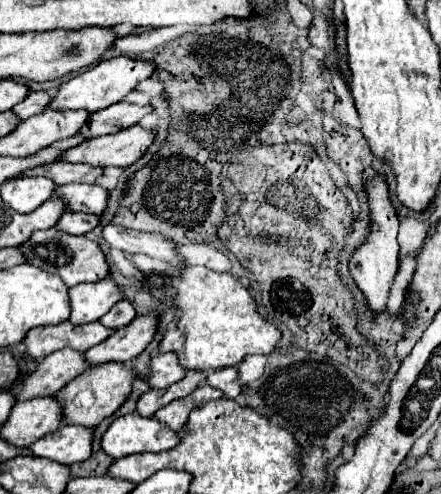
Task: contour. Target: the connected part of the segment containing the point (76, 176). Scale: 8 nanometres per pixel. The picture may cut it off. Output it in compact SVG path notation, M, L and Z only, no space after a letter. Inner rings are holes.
M60 160L60 162L54 162L54 164L32 168L30 172L26 172L22 176L46 176L46 178L52 178L58 186L62 186L62 184L72 184L72 182L94 184L102 174L104 174L104 168L100 168L100 166L70 164L70 162Z

